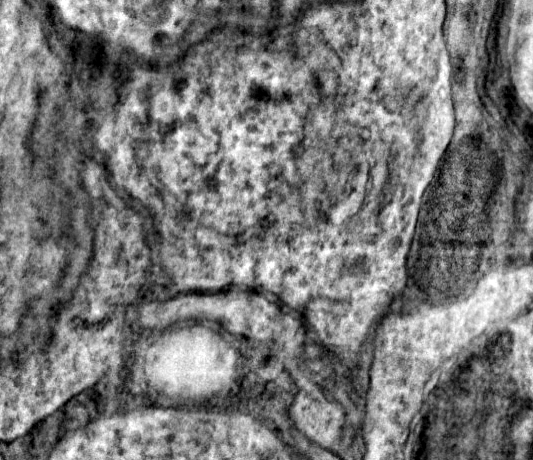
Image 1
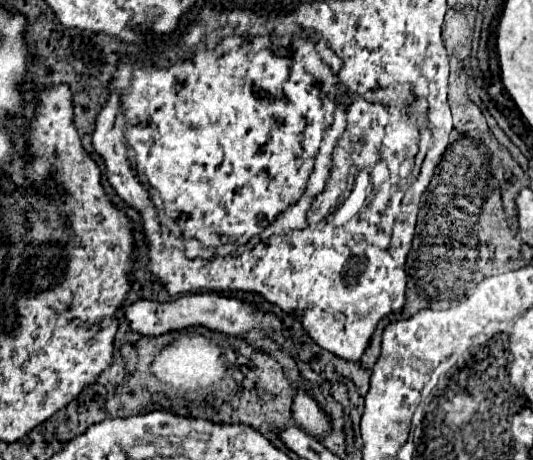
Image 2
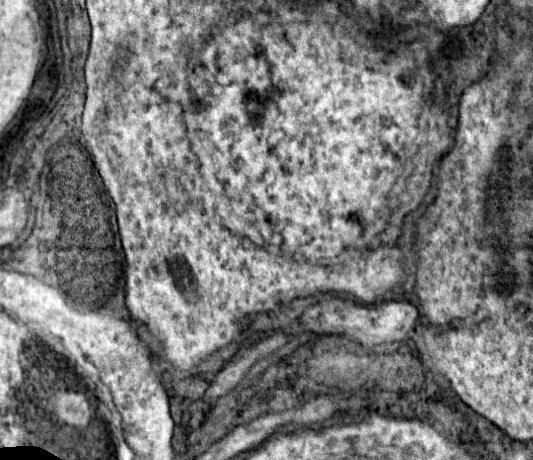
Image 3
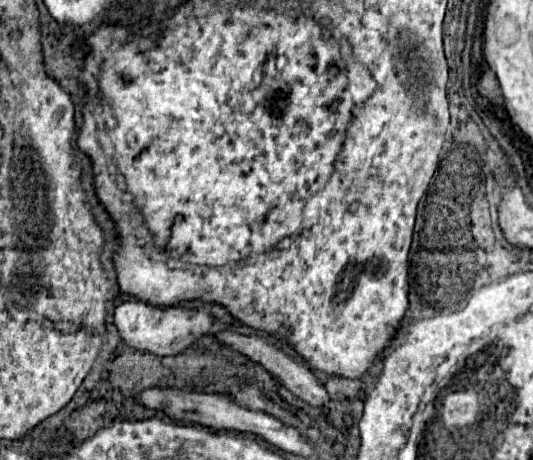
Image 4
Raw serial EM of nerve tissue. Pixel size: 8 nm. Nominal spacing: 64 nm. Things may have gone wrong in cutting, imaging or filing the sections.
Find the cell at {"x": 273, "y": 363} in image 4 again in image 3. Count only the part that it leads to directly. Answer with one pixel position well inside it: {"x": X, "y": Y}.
{"x": 228, "y": 379}

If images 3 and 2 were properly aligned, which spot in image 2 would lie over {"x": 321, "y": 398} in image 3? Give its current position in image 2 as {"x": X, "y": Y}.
{"x": 211, "y": 398}

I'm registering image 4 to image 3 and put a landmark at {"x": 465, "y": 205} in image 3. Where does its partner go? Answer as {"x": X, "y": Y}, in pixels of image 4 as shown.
{"x": 67, "y": 205}

